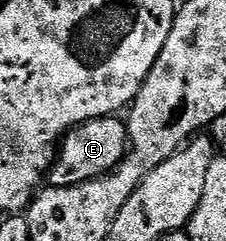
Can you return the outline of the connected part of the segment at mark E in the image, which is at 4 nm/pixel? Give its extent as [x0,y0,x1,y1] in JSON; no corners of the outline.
[47,115,131,188]

